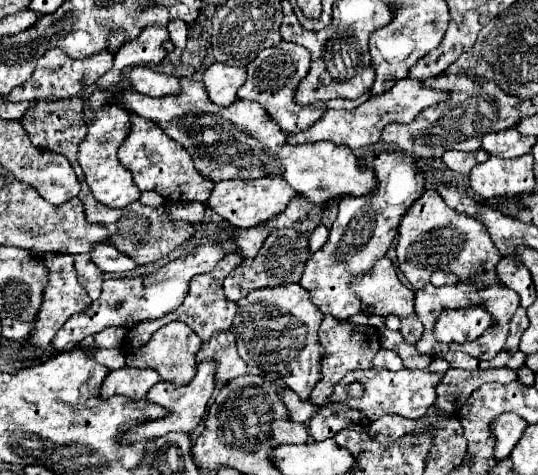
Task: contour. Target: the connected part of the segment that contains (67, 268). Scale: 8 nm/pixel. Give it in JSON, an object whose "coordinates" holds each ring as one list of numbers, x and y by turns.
{"coordinates":[[31,252,31,254,45,258,45,264,49,268,49,284,43,292,43,304,41,304,41,310,39,310,37,320,35,320,35,330,31,332,31,338,27,340,27,344,31,344,31,346,35,344,35,346,45,348,51,344,53,336,65,324,65,320,77,312,83,312,91,304,91,298,87,296,87,292,77,282,77,274,73,268,73,256,71,254,59,254,59,252,49,252,49,254]]}

